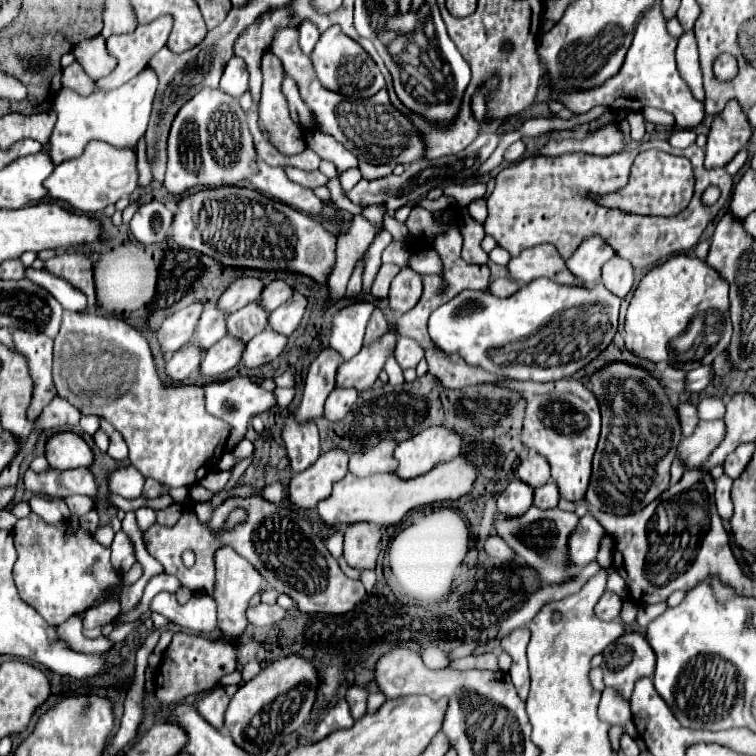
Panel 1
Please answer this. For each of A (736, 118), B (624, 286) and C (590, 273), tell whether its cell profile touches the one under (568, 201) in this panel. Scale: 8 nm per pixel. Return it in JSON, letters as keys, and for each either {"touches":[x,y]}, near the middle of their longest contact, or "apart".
{"A":{"touches":[708,167]},"B":{"touches":[628,262]},"C":{"touches":[590,237]}}

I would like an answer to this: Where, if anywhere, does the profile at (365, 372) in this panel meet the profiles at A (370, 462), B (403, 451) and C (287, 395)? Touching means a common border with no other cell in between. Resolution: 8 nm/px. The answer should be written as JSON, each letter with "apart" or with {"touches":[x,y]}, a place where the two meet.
{"A":"apart","B":"apart","C":"apart"}

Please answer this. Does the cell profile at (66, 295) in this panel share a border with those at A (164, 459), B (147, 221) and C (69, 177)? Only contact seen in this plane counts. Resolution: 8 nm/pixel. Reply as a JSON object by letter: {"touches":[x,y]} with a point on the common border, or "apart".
{"A":{"touches":[74,310]},"B":"apart","C":"apart"}

